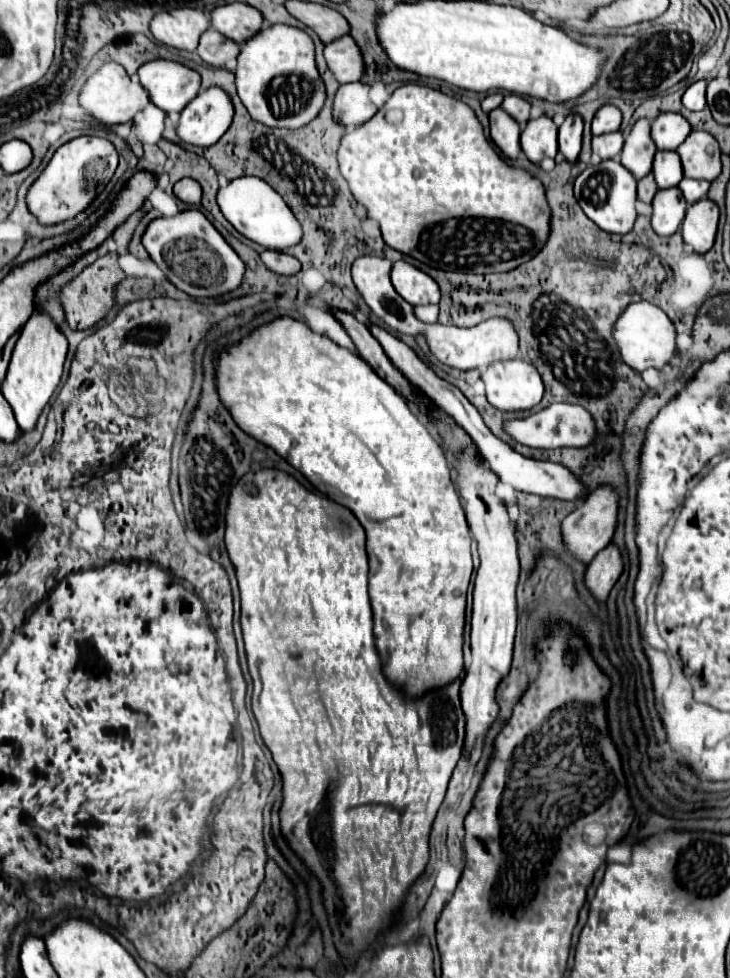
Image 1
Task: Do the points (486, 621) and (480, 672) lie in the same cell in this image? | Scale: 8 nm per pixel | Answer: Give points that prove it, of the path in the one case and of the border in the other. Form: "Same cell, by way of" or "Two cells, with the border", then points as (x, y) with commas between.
Same cell, by way of (488, 647)

